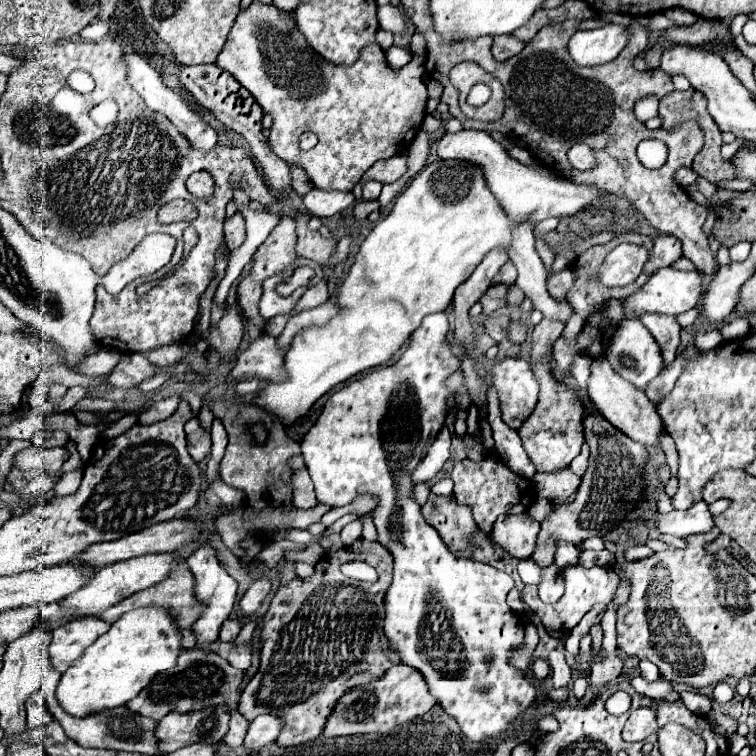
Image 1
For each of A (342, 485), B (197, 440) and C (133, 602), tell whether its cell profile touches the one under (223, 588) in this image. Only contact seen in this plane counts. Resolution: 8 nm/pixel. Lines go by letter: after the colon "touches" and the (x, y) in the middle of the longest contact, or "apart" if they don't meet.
A: apart
B: apart
C: touches (195, 594)

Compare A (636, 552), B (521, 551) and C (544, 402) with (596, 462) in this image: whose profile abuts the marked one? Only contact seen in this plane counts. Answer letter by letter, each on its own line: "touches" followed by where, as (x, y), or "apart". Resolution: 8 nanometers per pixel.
A: apart
B: touches (536, 540)
C: touches (582, 429)

